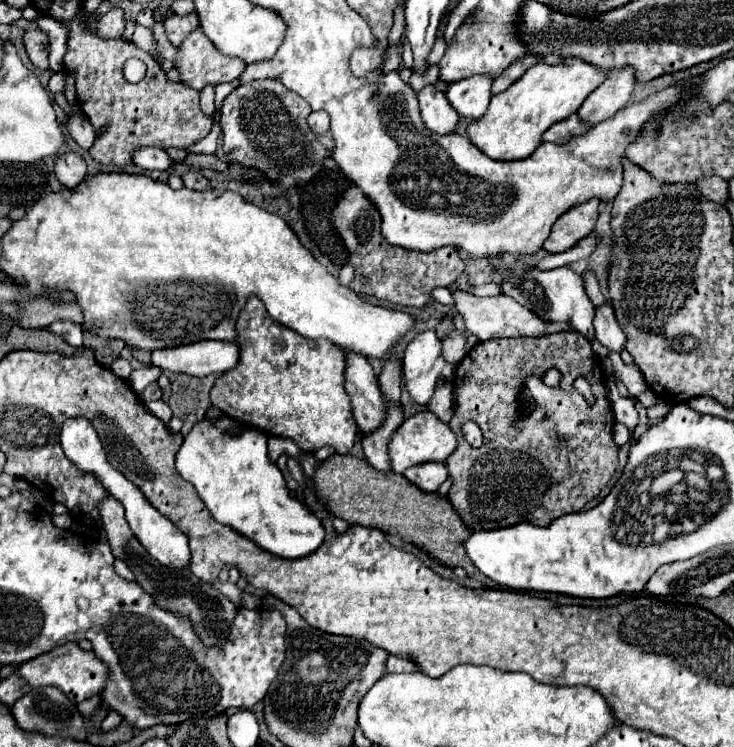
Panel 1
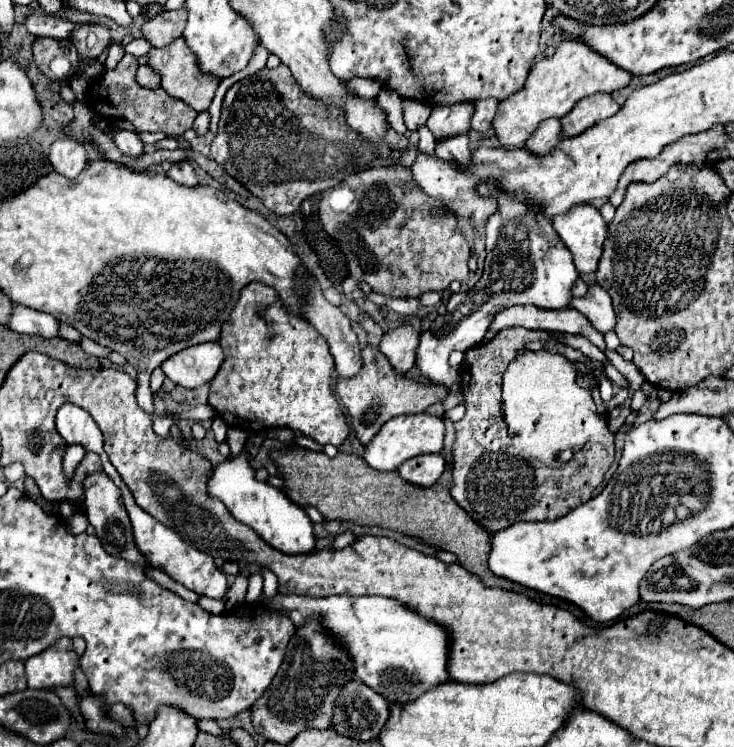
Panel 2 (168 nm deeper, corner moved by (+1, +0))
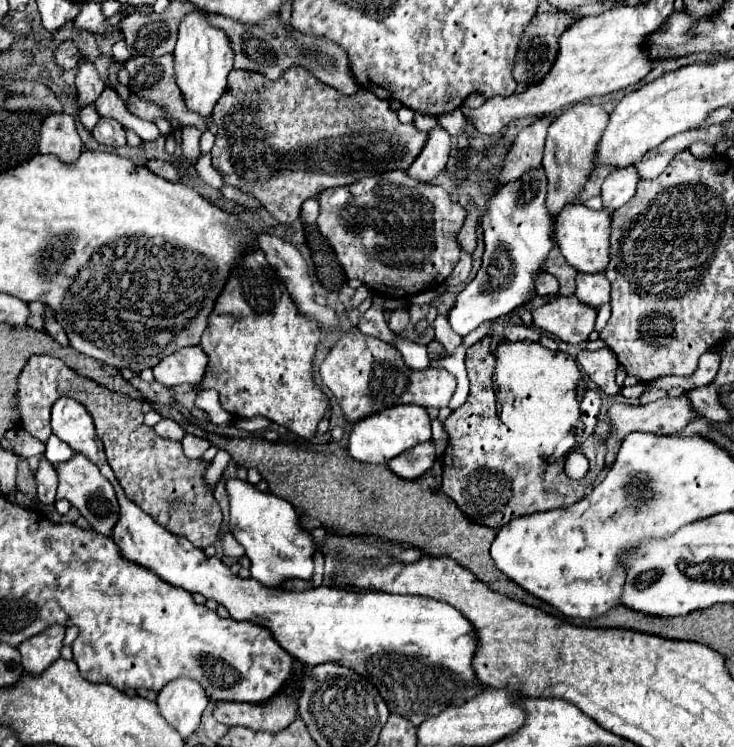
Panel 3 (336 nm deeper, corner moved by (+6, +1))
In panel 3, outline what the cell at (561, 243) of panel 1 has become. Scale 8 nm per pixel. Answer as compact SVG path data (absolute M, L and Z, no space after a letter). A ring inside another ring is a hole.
M569 203L563 207L563 211L555 219L555 239L561 255L567 259L569 265L573 265L581 273L597 273L605 269L605 263L609 259L609 225L611 215L601 209L589 209L583 203Z

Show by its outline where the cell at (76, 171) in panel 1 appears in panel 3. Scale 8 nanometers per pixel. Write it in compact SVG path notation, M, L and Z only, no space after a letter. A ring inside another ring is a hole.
M67 113L47 117L47 121L41 125L39 151L45 155L55 155L63 163L75 163L83 151L75 117Z

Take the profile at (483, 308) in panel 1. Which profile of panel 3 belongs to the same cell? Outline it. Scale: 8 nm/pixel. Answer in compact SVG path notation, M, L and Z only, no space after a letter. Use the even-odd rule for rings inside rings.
M575 295L561 297L533 311L535 325L567 343L587 343L595 317L597 311L577 303Z

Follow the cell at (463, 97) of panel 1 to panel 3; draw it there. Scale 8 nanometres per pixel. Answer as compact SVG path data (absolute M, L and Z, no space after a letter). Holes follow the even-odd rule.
M433 127L429 131L429 139L413 165L409 167L409 175L421 179L421 183L429 183L437 173L441 173L451 155L451 135L441 127Z

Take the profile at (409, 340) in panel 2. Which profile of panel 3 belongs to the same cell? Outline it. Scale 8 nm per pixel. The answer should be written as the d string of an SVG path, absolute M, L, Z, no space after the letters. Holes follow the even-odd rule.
M395 309L393 311L393 315L391 315L391 319L389 319L389 329L393 331L393 333L403 333L403 329L407 327L407 323L409 323L409 311L407 309Z

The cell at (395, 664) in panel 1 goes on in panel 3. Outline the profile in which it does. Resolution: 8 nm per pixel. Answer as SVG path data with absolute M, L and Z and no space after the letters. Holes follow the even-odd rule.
M69 397L57 399L51 409L51 427L61 441L91 459L115 487L119 521L113 529L113 541L117 541L125 559L147 567L175 587L215 599L225 605L229 615L237 621L265 625L287 653L307 665L337 663L357 671L377 687L391 713L403 715L415 727L425 715L437 715L437 711L443 711L449 703L463 703L485 689L471 669L471 657L477 643L475 631L449 603L427 597L381 591L357 593L333 587L287 593L261 585L251 577L241 579L223 561L207 557L189 543L189 539L173 535L125 497L115 473L107 465L93 419L81 403Z

